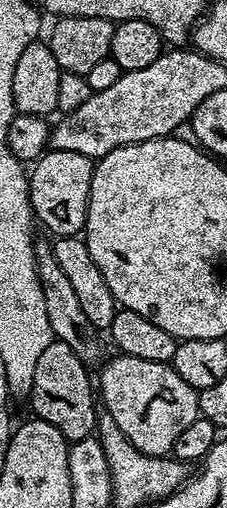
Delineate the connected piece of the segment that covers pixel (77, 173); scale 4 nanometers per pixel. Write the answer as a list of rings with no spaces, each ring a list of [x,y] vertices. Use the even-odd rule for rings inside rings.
[[[48,149],[36,162],[32,163],[29,175],[29,199],[33,205],[36,221],[41,222],[53,236],[77,236],[84,231],[87,204],[91,192],[91,176],[93,175],[94,159],[83,156],[79,152]]]

